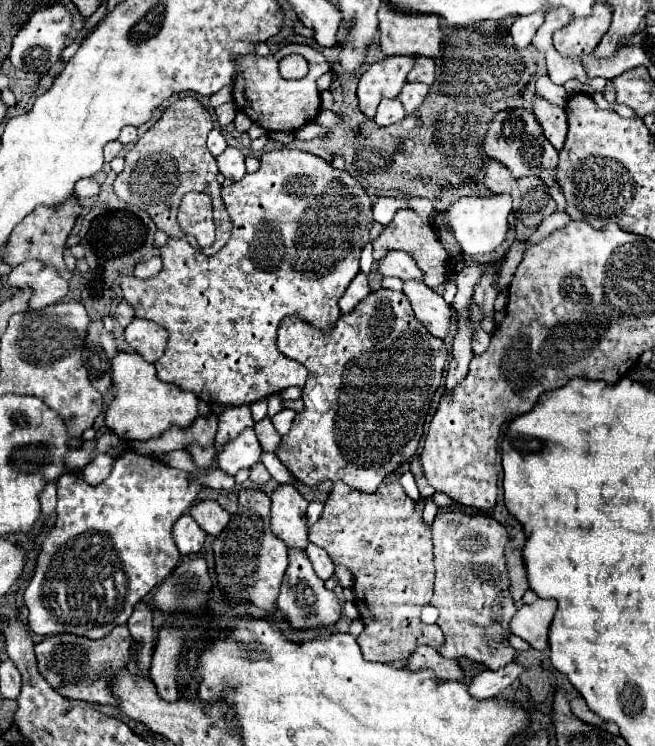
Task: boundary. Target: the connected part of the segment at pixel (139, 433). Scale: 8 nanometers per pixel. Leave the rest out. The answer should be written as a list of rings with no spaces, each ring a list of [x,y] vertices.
[[[118,353],[112,359],[112,375],[118,391],[106,411],[106,427],[122,439],[158,439],[164,431],[168,431],[174,425],[178,425],[180,429],[190,427],[198,417],[198,397],[194,393],[180,391],[178,387],[160,381],[154,365],[144,361],[138,353]]]

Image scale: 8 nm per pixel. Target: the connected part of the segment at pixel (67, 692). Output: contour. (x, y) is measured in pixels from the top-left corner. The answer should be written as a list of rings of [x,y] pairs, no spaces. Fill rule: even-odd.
[[[118,625],[106,637],[96,639],[96,641],[76,635],[44,637],[40,643],[34,645],[34,651],[36,651],[40,675],[62,697],[78,699],[78,701],[86,701],[86,703],[114,705],[116,701],[108,689],[108,681],[114,671],[118,671],[120,667],[124,667],[128,663],[128,659],[132,657],[132,645],[134,645],[134,641],[130,639],[128,627]]]

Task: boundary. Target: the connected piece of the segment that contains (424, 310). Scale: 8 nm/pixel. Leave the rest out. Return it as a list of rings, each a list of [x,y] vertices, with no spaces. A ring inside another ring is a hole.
[[[414,279],[404,283],[404,295],[410,299],[416,319],[422,321],[434,337],[446,339],[452,327],[452,309],[442,299],[442,295]]]

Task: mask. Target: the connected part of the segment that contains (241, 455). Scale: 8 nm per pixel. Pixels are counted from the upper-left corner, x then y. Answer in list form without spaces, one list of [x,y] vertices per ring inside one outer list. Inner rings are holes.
[[[252,427],[244,429],[238,435],[238,439],[224,445],[222,453],[218,455],[220,469],[224,469],[230,475],[236,475],[238,469],[248,469],[256,465],[260,461],[260,455],[262,455],[262,447],[258,443],[256,431]]]

